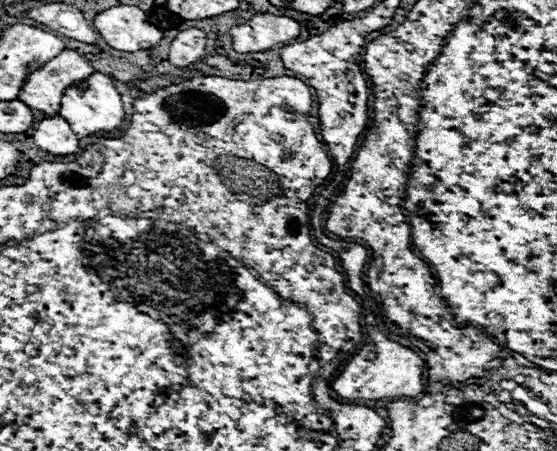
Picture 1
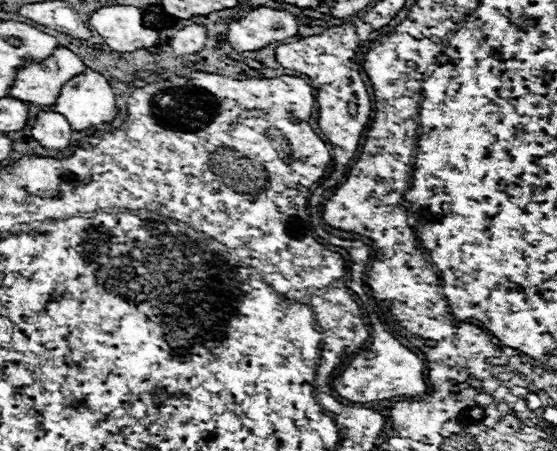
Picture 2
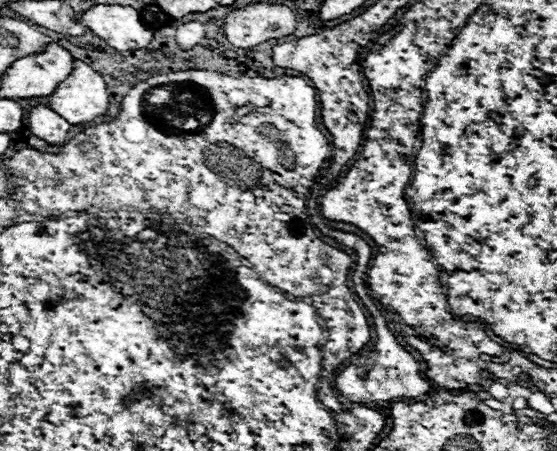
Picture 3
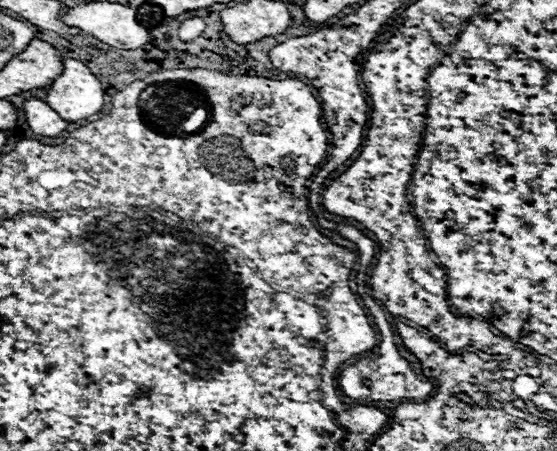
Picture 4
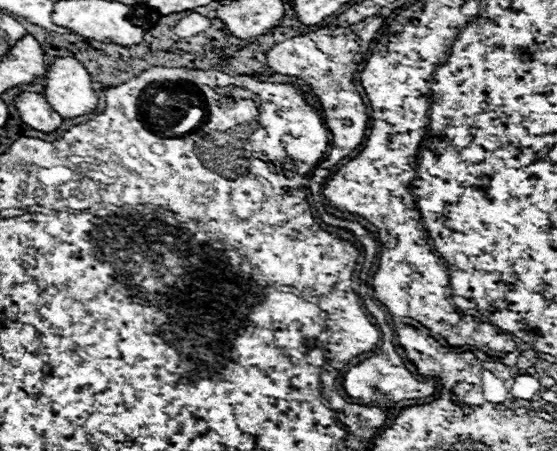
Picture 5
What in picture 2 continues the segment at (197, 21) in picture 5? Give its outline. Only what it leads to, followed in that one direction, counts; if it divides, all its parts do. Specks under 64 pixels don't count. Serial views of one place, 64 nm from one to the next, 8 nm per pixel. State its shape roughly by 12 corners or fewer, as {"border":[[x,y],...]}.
{"border":[[186,26],[172,38],[176,56],[190,56],[204,48],[206,30]]}

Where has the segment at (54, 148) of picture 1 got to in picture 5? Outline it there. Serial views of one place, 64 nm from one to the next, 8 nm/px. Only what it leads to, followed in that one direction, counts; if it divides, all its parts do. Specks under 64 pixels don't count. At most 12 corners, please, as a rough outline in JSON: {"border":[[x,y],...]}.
{"border":[[24,92],[16,108],[24,124],[44,134],[60,128],[62,116],[44,96]]}

